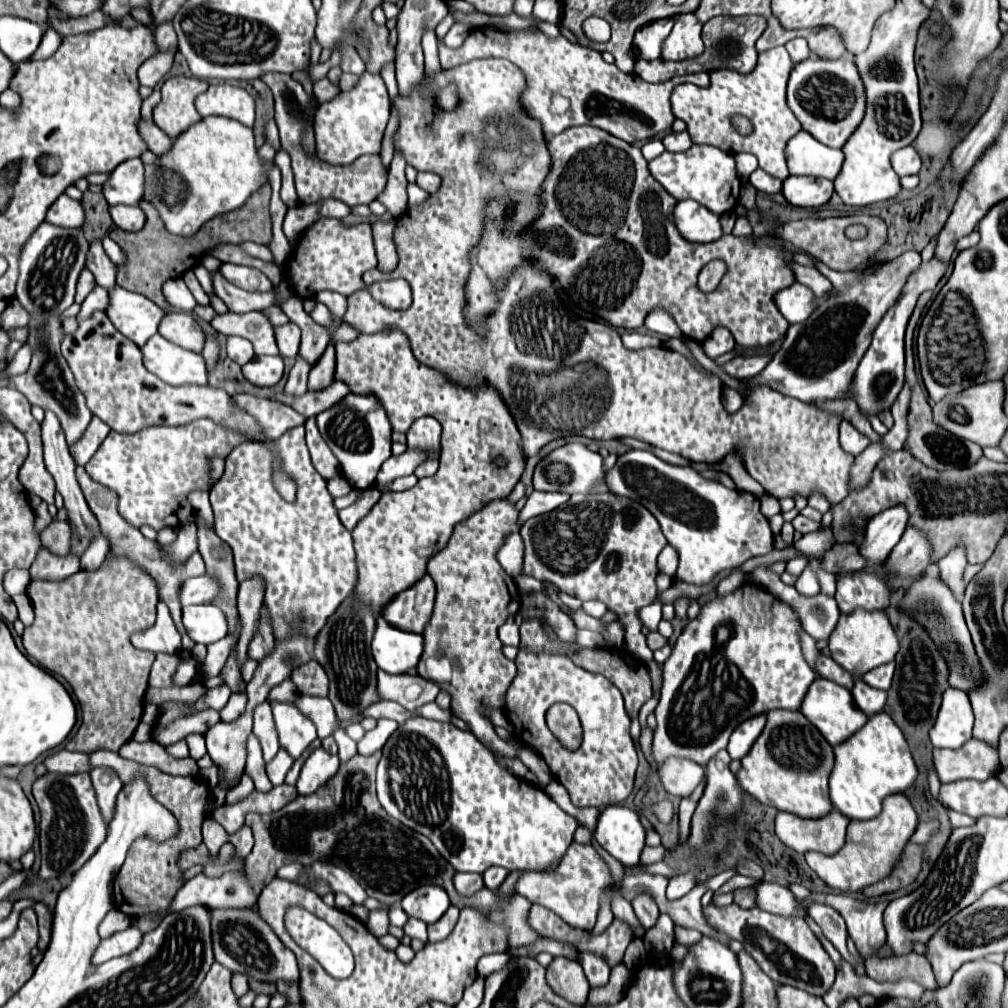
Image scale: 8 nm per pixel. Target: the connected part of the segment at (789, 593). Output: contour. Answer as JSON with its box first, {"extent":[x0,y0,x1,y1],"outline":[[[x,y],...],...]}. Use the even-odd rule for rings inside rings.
{"extent":[753,567,841,641],"outline":[[[757,567],[753,571],[753,583],[767,589],[787,605],[791,605],[791,609],[795,609],[795,613],[801,619],[803,631],[807,631],[815,641],[827,639],[835,629],[841,611],[833,597],[825,593],[819,593],[815,597],[805,597],[797,593],[795,587],[781,583],[779,575],[767,571],[767,567]]]}

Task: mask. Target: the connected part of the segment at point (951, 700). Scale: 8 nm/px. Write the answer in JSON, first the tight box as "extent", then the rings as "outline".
{"extent":[929,689,973,749],"outline":[[[947,689],[939,707],[935,725],[929,731],[933,747],[959,749],[959,745],[971,739],[973,711],[967,693],[961,689]]]}

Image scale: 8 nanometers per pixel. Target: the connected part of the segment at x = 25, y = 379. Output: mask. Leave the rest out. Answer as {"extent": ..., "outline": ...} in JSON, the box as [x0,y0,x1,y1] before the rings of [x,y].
{"extent":[11,225,93,443],"outline":[[[39,225],[39,229],[29,237],[27,245],[21,251],[19,259],[19,281],[17,281],[17,299],[29,313],[27,323],[27,345],[33,351],[31,365],[23,375],[11,377],[11,385],[21,391],[31,405],[39,405],[43,409],[51,409],[65,431],[67,443],[75,443],[87,429],[93,413],[87,409],[83,401],[83,393],[75,385],[73,373],[69,371],[67,361],[61,355],[59,343],[63,339],[61,329],[61,313],[73,305],[75,283],[85,267],[85,255],[89,249],[89,241],[83,231],[77,229],[55,229],[55,225]]]}

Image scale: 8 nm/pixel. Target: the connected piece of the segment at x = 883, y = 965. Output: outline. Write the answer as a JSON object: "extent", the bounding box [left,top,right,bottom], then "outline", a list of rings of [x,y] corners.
{"extent":[865,953,935,989],"outline":[[[917,953],[901,955],[901,957],[889,957],[889,959],[877,959],[869,957],[865,959],[865,971],[871,979],[885,983],[885,981],[899,981],[903,977],[917,981],[925,989],[935,989],[935,977],[931,963]]]}

